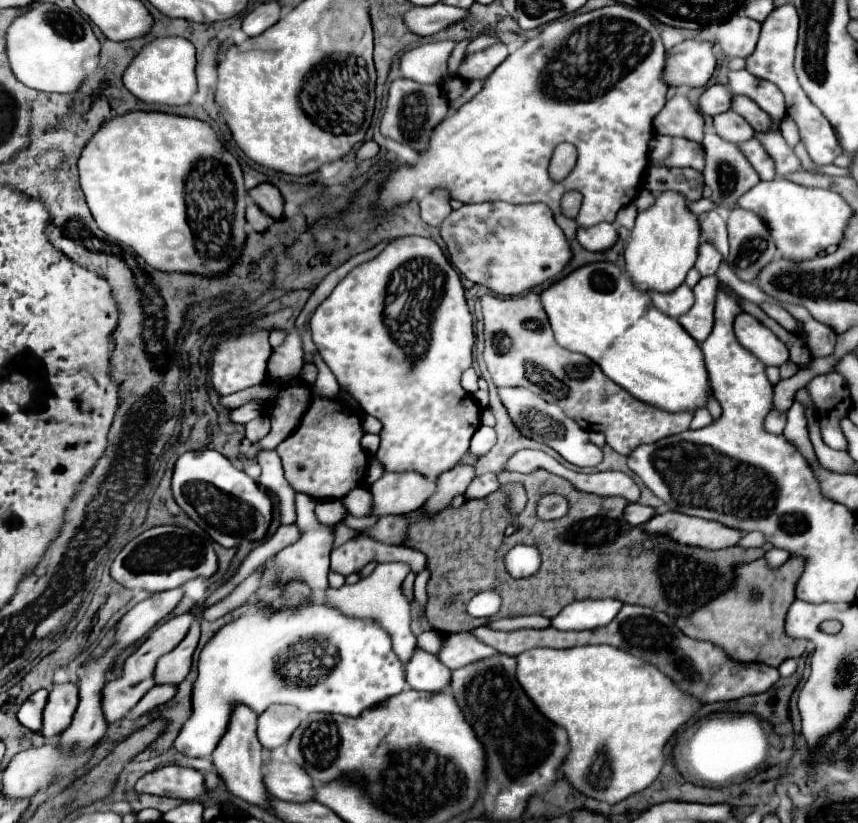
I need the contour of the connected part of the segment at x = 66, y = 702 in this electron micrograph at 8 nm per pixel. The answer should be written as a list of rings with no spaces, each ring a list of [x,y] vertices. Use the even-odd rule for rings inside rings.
[[[54,684],[48,704],[44,708],[44,724],[42,724],[42,736],[52,738],[64,732],[68,724],[72,722],[72,716],[76,712],[78,704],[78,688],[74,684]]]

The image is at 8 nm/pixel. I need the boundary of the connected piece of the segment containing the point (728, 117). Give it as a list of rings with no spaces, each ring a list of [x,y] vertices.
[[[732,110],[718,114],[714,118],[714,130],[722,140],[732,142],[732,144],[742,144],[744,140],[750,140],[754,136],[752,126]]]

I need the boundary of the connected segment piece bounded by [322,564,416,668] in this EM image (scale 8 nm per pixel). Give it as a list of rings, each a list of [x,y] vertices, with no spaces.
[[[378,564],[376,570],[368,578],[356,582],[354,586],[344,584],[338,590],[328,588],[322,598],[322,602],[328,608],[336,608],[338,612],[342,612],[348,618],[374,620],[378,626],[382,626],[390,636],[392,650],[400,658],[402,668],[406,668],[406,664],[412,658],[414,648],[416,648],[416,636],[410,630],[410,604],[406,602],[402,590],[400,590],[408,572],[410,572],[410,568],[406,564]]]

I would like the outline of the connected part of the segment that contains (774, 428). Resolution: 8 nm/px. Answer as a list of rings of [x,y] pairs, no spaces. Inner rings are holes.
[[[771,410],[764,421],[765,429],[773,434],[781,434],[786,425],[786,413]]]

